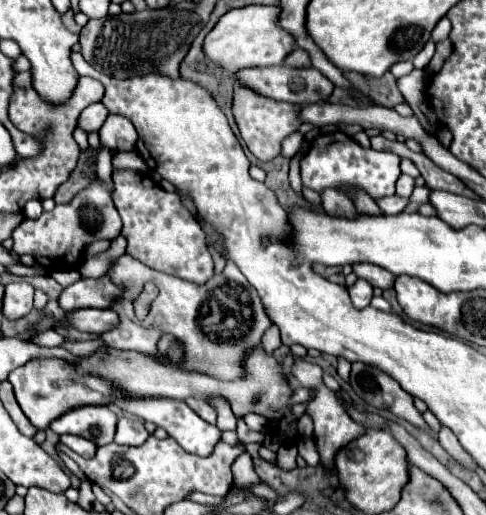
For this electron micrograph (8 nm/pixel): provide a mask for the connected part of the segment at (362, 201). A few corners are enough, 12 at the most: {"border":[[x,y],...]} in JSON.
{"border":[[365,190],[351,200],[361,214],[381,214]]}

